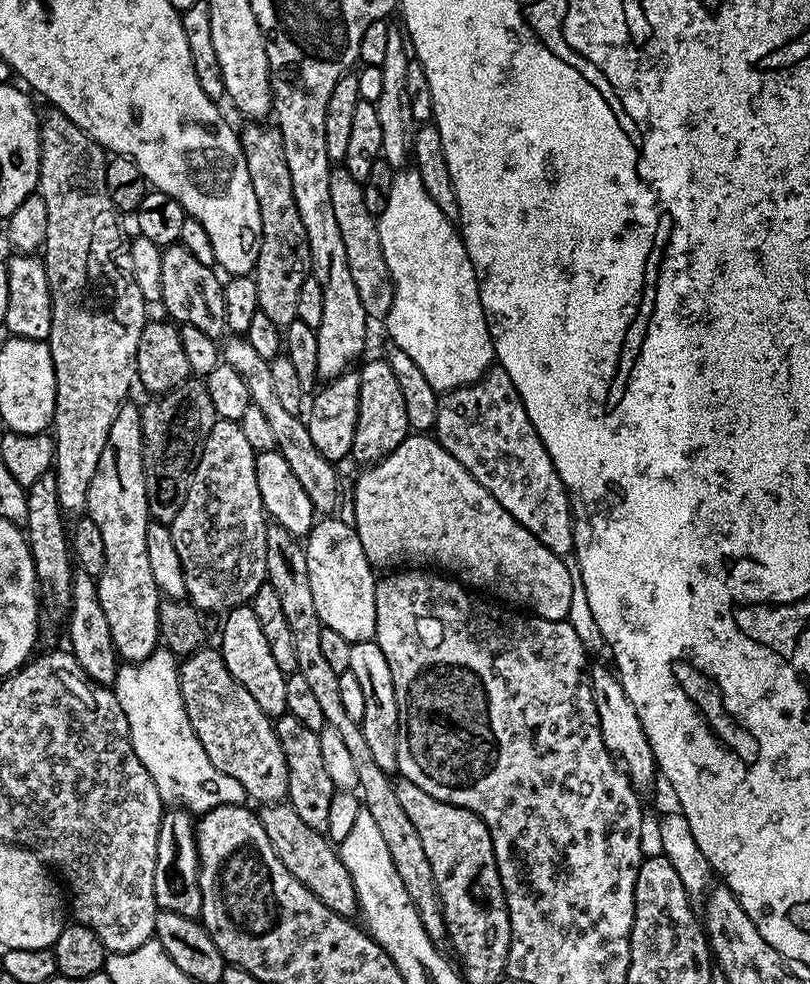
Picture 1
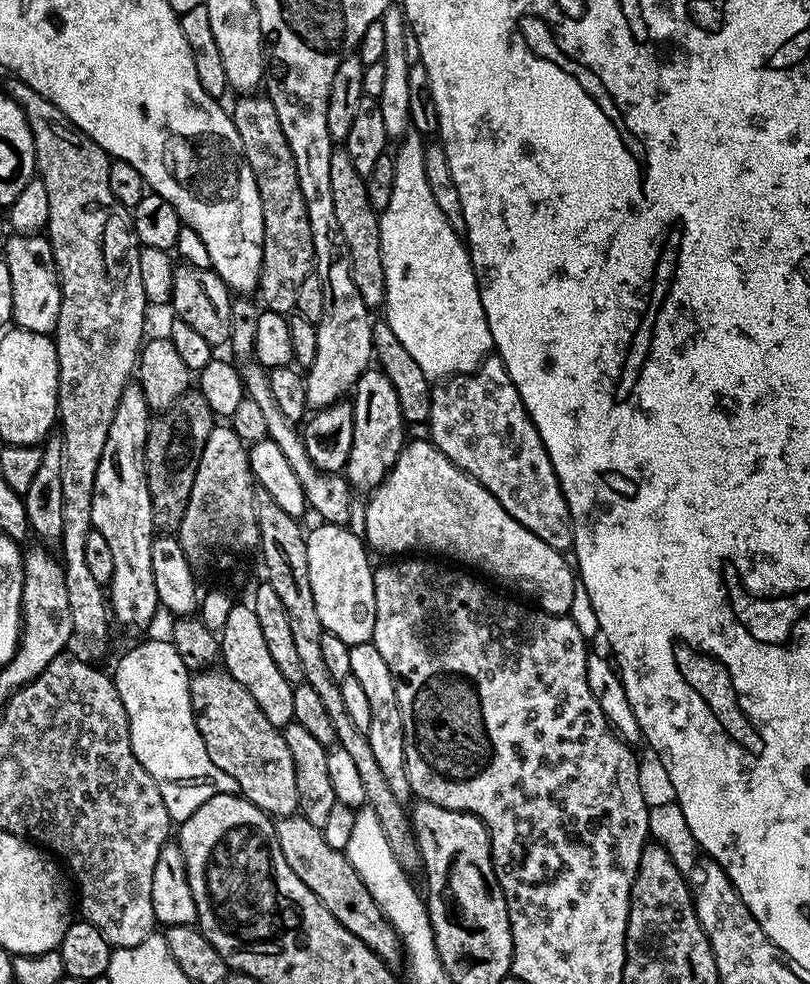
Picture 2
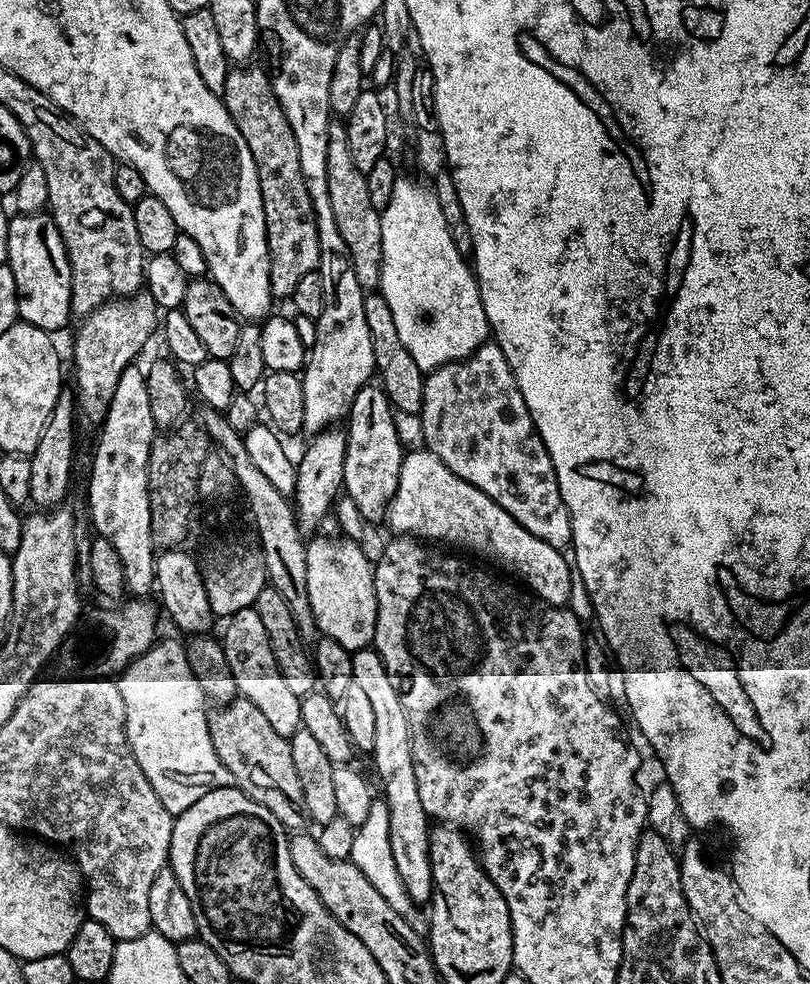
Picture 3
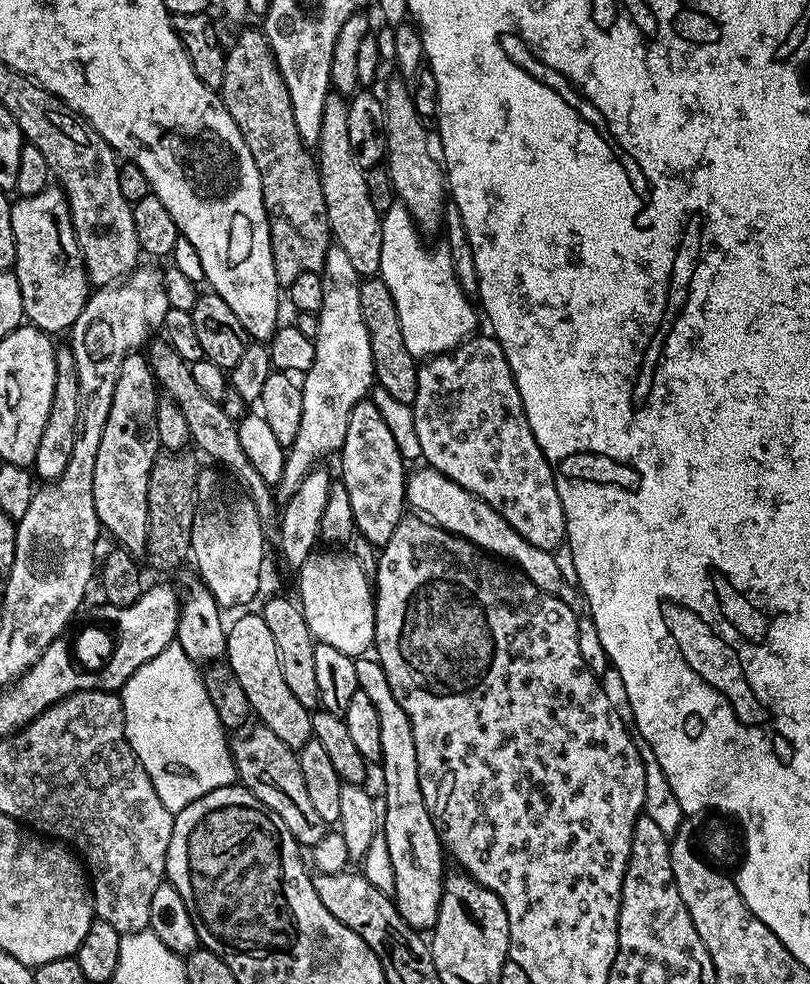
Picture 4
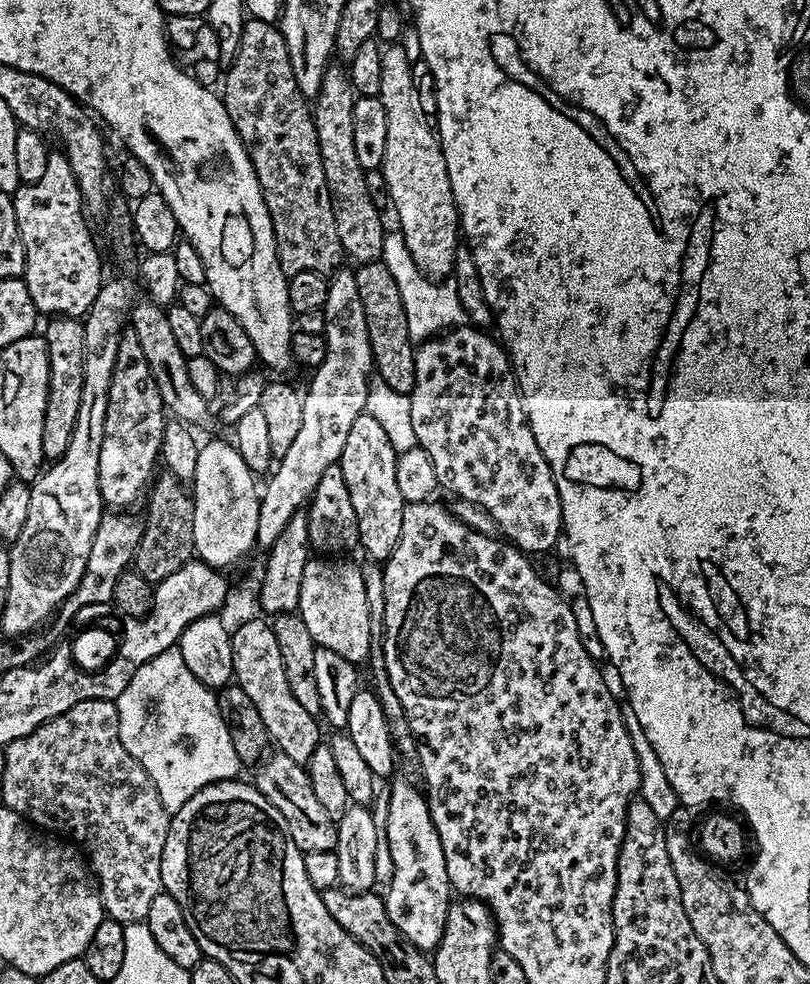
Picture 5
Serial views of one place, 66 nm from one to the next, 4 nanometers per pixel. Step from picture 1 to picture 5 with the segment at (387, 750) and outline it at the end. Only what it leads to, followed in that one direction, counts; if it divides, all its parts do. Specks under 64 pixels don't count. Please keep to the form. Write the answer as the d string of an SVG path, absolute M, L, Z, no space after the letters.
M395 780L391 781L392 789L388 792L388 817L382 820L382 835L389 842L393 863L393 876L386 884L388 892L383 893L384 905L390 922L394 922L414 946L432 954L442 942L454 889L448 881L446 854L442 854L442 842L430 818L425 793L408 780Z

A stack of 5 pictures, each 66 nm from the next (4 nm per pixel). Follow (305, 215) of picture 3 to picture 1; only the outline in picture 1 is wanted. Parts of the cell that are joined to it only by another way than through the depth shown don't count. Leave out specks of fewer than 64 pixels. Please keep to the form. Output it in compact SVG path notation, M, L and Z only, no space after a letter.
M264 122L245 125L244 129L239 129L238 135L246 158L246 170L250 170L254 198L258 198L258 214L262 214L260 253L254 269L257 306L270 322L283 330L297 319L298 293L302 291L302 282L306 282L312 267L310 242L306 238L306 226L302 226L298 214L298 202L294 202L294 182L290 182L290 166L286 166L286 150L279 128L267 128Z

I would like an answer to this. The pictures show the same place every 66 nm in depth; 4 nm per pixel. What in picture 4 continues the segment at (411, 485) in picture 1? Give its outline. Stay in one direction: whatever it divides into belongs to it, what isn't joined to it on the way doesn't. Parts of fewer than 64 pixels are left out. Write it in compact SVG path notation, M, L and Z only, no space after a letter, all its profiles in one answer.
M420 466L413 476L411 473L407 477L406 504L413 513L423 516L425 520L432 521L448 532L453 532L455 536L470 541L488 555L511 562L524 573L527 580L534 582L534 586L538 586L543 592L556 594L561 591L559 588L564 584L564 572L549 549L526 542L526 538L522 538L522 534L518 534L518 530L514 530L514 526L510 526L510 522L506 522L506 518L502 518L498 510L482 502L482 498L462 490L458 482L450 482L450 478L446 478L438 470Z

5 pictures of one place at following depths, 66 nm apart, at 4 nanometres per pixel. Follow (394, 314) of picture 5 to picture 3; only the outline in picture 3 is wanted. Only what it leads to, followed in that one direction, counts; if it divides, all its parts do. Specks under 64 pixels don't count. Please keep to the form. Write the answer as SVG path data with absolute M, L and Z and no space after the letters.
M369 291L364 298L364 309L366 326L370 326L370 342L374 346L375 375L378 377L380 387L388 395L388 401L395 411L419 416L424 401L425 372L420 369L418 362L414 362L410 350L402 346L402 338L398 338L394 314L390 314L390 305L386 303L386 298L381 296L379 291Z

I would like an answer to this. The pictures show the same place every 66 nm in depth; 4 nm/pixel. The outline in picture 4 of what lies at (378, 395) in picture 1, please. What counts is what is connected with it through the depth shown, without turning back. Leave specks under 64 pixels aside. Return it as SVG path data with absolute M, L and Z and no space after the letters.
M372 399L360 400L358 406L350 410L350 426L346 430L338 459L338 476L350 496L355 531L375 546L390 542L390 534L394 534L398 522L406 515L406 461L400 455L386 421Z

